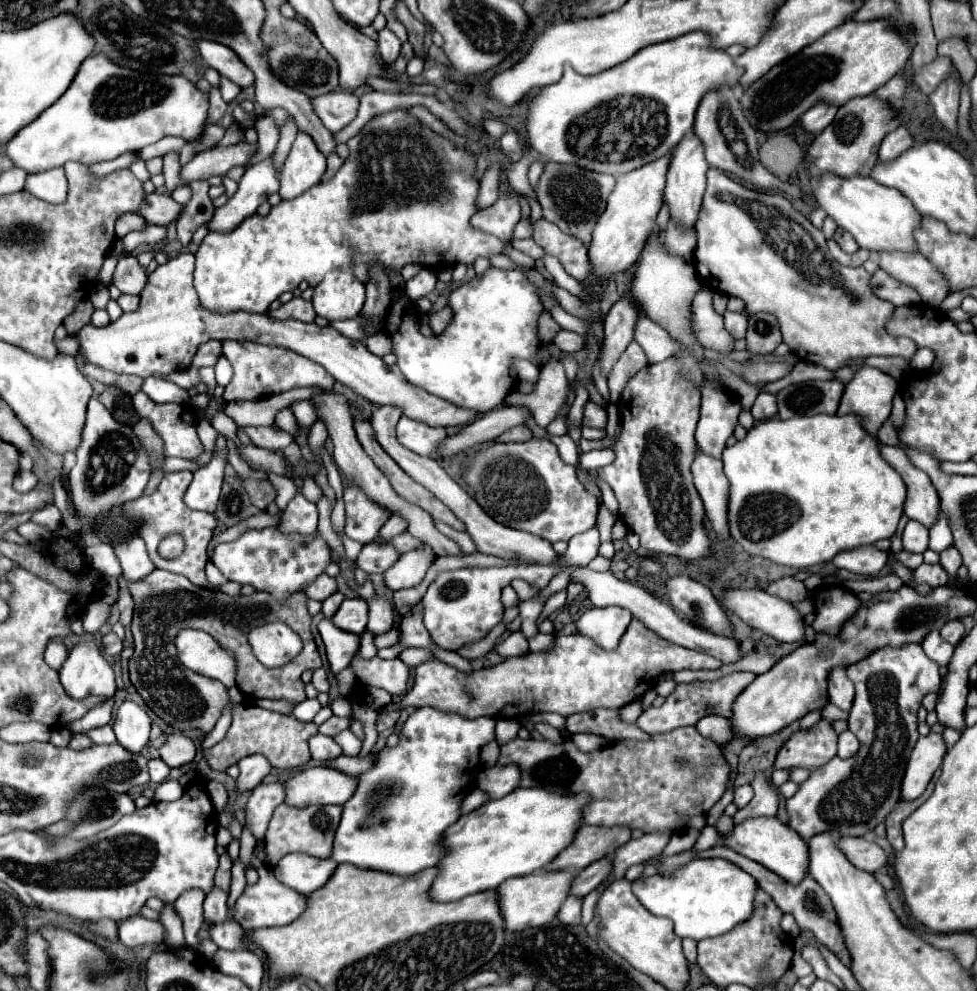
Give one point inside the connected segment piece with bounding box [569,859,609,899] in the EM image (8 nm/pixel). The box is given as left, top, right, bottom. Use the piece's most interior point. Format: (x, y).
(585, 881)

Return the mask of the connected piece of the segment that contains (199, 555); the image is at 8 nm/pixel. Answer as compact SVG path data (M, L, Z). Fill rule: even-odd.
M179 471L179 473L165 475L161 479L159 487L151 495L142 495L133 501L127 501L125 503L125 513L127 513L127 517L137 519L137 523L139 523L137 533L143 537L143 541L146 543L148 553L151 555L155 567L165 569L165 571L171 571L171 573L185 575L197 587L215 589L205 579L205 565L207 565L207 553L205 551L207 551L209 539L213 537L213 529L215 529L217 521L215 521L215 515L213 513L193 511L193 509L189 509L185 505L183 495L185 495L191 479L193 479L193 473L189 473L189 471ZM173 533L183 537L185 541L184 551L181 555L177 555L175 559L163 559L159 555L157 547L159 547L159 543L167 535L173 535Z

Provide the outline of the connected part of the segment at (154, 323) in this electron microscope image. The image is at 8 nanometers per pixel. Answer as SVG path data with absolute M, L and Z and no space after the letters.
M181 253L173 257L169 263L159 265L147 281L147 287L143 289L141 303L137 311L123 313L117 321L109 323L107 327L95 327L85 325L77 337L81 343L83 357L99 365L103 369L109 369L113 373L129 373L139 377L151 377L151 375L171 375L175 371L189 369L197 349L201 343L219 339L219 341L256 341L263 345L275 345L275 347L287 347L303 357L309 357L311 361L317 361L323 365L335 381L347 385L353 393L365 397L371 403L377 405L395 405L403 409L403 415L411 419L419 419L431 427L465 427L469 425L477 413L471 409L457 407L445 399L439 399L421 387L411 385L397 365L389 367L383 363L381 357L373 355L365 345L357 341L349 341L339 331L335 331L331 325L317 327L315 323L303 323L303 321L277 321L269 319L267 315L257 313L245 313L235 311L227 315L219 313L207 313L205 307L201 307L198 294L193 287L193 269L195 269L195 257L191 253Z

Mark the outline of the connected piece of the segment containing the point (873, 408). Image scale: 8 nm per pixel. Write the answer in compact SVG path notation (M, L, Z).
M863 367L845 385L839 415L859 413L865 417L865 429L875 435L891 413L891 401L897 393L897 381L873 367Z

